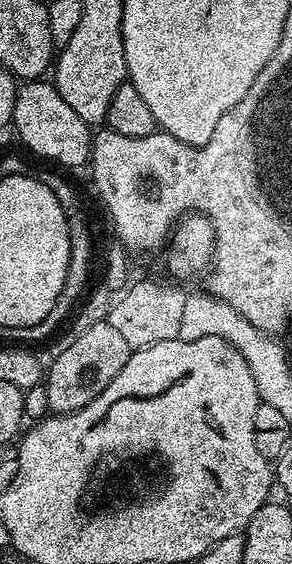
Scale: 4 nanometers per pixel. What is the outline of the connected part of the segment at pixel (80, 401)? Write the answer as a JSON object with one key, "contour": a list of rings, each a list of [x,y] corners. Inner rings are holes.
{"contour":[[[108,321],[85,328],[81,336],[70,339],[68,346],[52,360],[45,370],[45,385],[48,390],[48,408],[51,414],[72,414],[89,404],[125,368],[132,349],[124,337],[110,326]]]}

